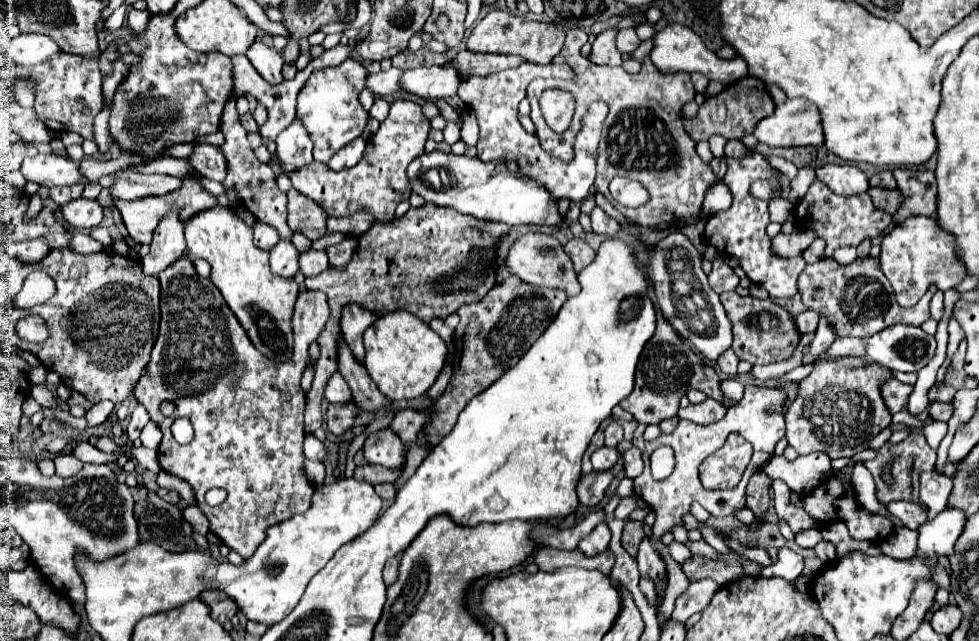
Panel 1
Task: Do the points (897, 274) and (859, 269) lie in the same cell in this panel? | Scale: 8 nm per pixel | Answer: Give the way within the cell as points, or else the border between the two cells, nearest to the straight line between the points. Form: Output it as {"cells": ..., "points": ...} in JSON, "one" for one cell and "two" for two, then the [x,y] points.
{"cells":"two","points":[[879,258],[880,268],[892,285],[901,307],[912,308],[931,287],[936,287],[937,290]]}

